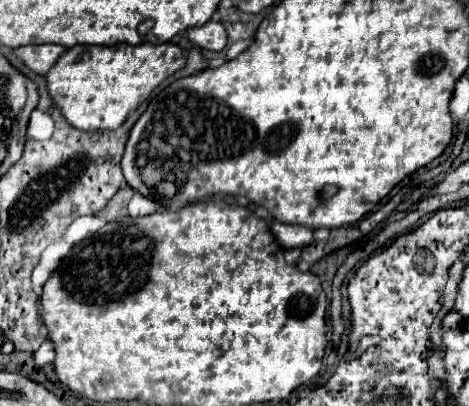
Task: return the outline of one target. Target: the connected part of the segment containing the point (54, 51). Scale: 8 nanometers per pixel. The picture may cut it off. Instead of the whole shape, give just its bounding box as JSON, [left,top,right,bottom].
[16,44,68,74]

